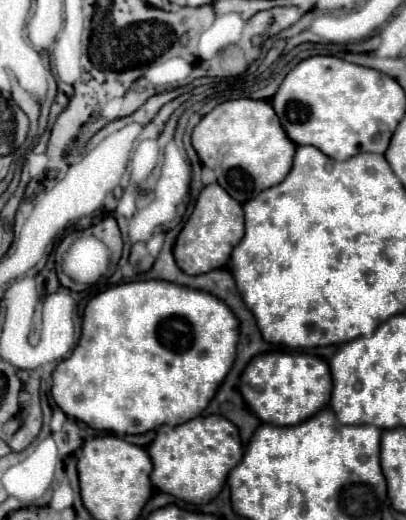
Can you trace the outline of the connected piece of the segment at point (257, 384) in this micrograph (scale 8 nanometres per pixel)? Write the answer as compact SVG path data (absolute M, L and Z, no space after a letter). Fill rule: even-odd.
M262 353L256 355L244 369L240 383L242 397L252 407L258 419L270 425L298 425L324 409L330 401L332 379L328 363L308 353ZM276 383L274 395L262 395L266 385Z

